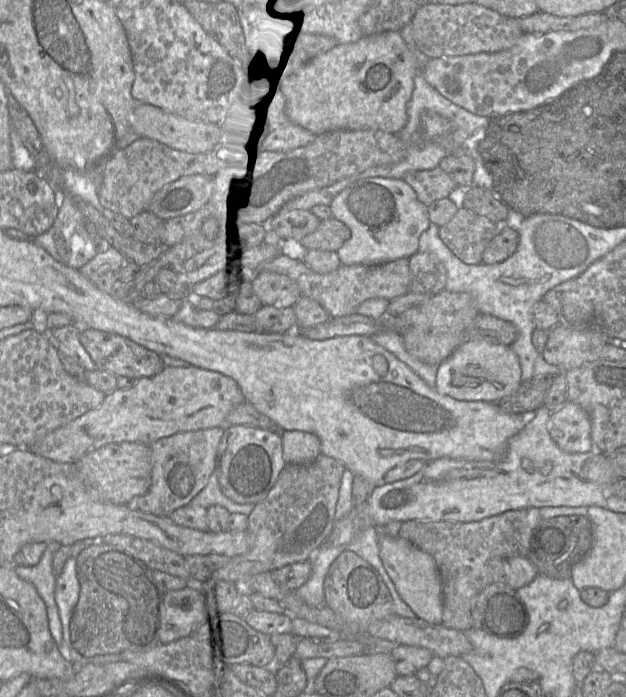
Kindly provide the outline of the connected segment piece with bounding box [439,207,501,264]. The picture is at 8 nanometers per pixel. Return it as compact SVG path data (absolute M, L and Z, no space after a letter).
M460 207L447 224L439 227L439 236L462 262L479 264L485 248L500 226Z

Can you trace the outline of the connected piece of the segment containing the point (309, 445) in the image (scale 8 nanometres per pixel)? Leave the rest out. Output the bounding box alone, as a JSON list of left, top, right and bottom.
[281,431,321,464]

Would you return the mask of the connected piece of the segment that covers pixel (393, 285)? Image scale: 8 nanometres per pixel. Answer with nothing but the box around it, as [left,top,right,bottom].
[261,253,411,317]

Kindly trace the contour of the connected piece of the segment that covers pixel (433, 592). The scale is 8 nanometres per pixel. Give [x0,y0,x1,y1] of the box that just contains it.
[378,529,443,625]

